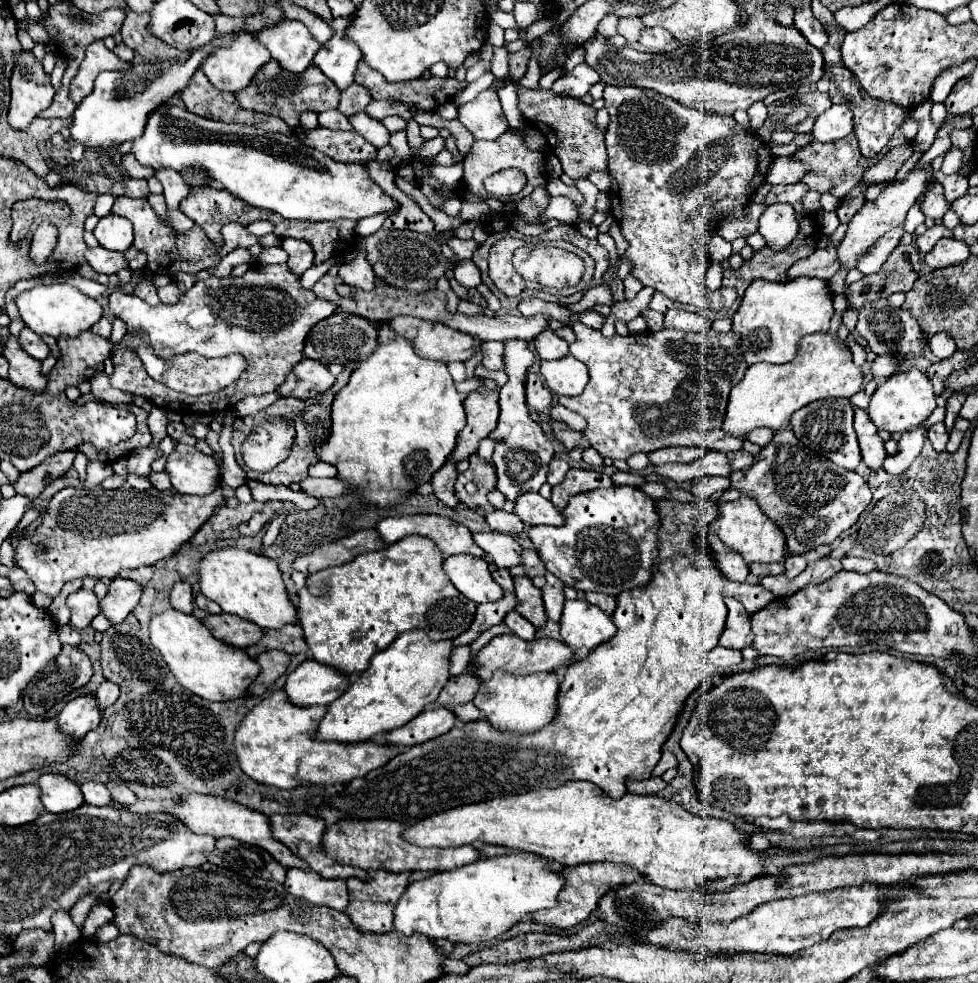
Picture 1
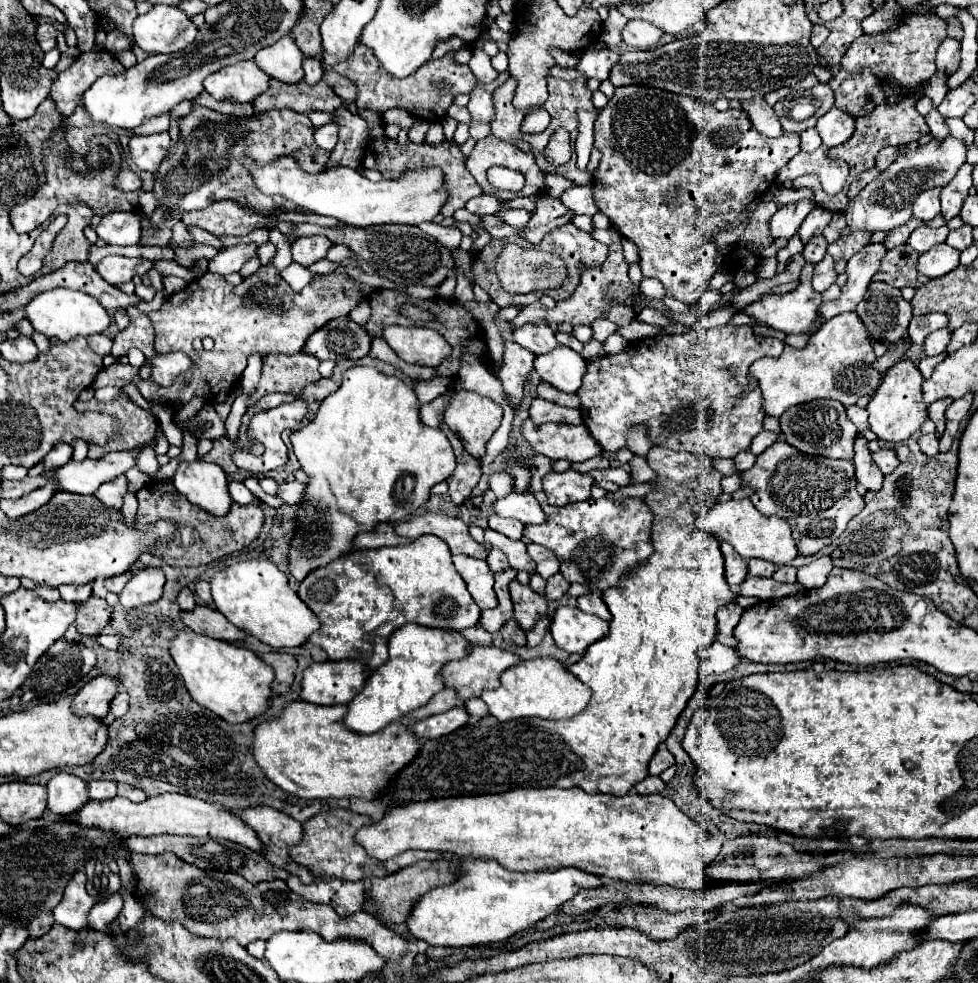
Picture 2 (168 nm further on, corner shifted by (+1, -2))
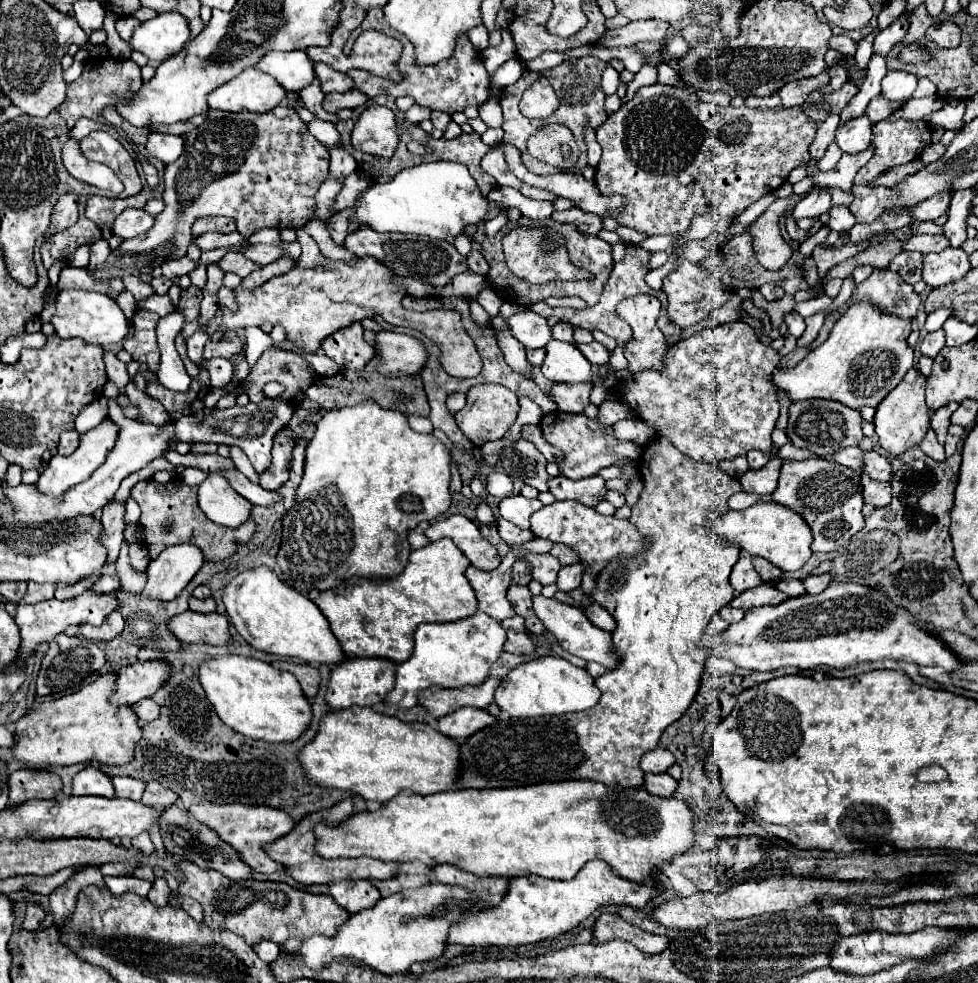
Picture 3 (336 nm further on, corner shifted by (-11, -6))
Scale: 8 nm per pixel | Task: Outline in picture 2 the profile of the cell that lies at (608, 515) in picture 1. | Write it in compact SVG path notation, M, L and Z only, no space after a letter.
M587 498L567 506L543 506L549 520L537 526L525 526L523 536L549 548L561 562L561 574L569 584L583 584L591 592L615 588L629 570L653 554L651 522L653 512L643 498Z

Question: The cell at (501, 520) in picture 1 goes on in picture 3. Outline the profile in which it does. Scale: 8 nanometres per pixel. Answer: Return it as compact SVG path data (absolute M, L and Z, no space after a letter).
M499 518L499 534L509 546L515 546L515 544L521 544L521 542L527 542L527 540L535 538L531 534L531 530L521 530L521 528L517 528L515 524L511 524L503 518Z

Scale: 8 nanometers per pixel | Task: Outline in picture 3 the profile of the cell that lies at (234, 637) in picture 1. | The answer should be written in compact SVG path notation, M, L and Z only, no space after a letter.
M181 612L167 620L169 632L183 644L211 644L225 646L229 640L229 622L223 614Z

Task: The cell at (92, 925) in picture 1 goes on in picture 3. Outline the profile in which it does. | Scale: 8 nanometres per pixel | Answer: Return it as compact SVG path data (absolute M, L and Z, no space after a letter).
M139 834L139 838L135 838L135 840L131 840L131 844L135 846L135 848L139 848L143 854L151 854L153 850L155 850L155 846L153 846L153 842L149 840L149 834Z

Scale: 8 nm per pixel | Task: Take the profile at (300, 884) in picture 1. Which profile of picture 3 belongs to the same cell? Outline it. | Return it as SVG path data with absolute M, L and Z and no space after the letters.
M343 880L329 884L329 892L333 900L345 908L349 914L361 912L365 908L375 906L375 902L381 898L379 890L369 880Z

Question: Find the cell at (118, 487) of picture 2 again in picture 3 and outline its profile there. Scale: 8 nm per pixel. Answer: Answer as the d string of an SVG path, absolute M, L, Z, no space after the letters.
M109 502L103 508L101 514L101 536L99 542L103 542L103 546L107 546L107 566L117 562L119 556L119 546L123 542L123 514L125 514L125 504L121 502Z

